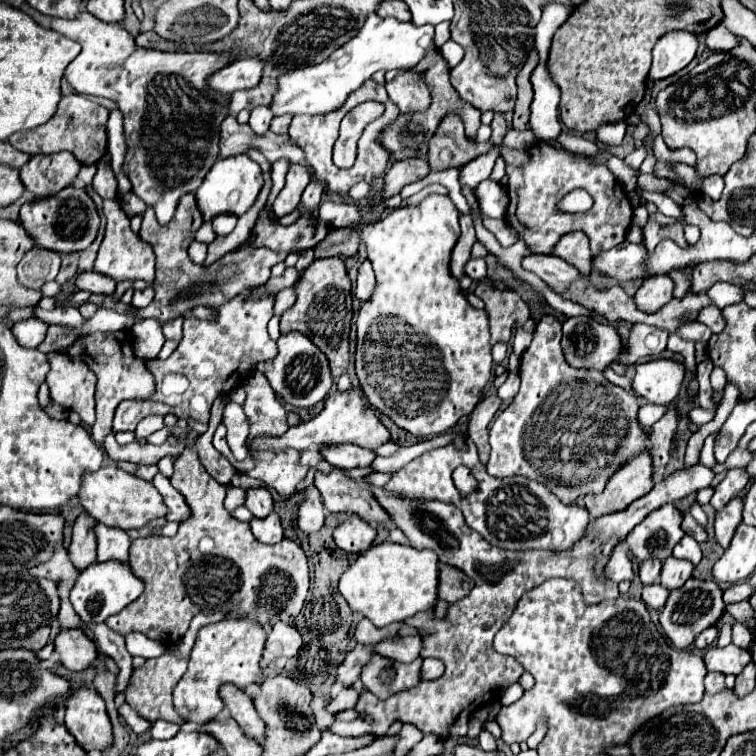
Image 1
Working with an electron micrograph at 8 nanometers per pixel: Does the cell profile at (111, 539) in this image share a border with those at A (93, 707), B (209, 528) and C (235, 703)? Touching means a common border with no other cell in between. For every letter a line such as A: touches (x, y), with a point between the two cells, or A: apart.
A: apart
B: touches (128, 551)
C: apart

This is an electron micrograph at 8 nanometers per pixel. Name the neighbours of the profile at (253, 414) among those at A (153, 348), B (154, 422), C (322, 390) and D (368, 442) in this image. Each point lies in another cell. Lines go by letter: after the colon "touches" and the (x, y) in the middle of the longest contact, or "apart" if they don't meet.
A: apart
B: apart
C: touches (268, 380)
D: touches (271, 433)

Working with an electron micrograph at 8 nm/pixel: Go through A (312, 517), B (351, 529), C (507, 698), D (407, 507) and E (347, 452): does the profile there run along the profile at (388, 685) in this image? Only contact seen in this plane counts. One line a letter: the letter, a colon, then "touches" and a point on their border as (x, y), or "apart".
A: apart
B: apart
C: apart
D: touches (392, 693)
E: apart

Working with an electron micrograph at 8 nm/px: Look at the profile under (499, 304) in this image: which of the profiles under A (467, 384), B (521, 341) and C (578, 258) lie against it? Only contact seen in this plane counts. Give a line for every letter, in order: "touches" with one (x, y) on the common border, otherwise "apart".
A: touches (489, 326)
B: touches (522, 324)
C: apart

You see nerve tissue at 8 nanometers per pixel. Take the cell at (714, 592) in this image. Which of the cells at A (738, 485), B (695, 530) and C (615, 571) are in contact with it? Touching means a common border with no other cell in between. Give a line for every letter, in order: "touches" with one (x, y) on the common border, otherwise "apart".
A: apart
B: apart
C: apart

